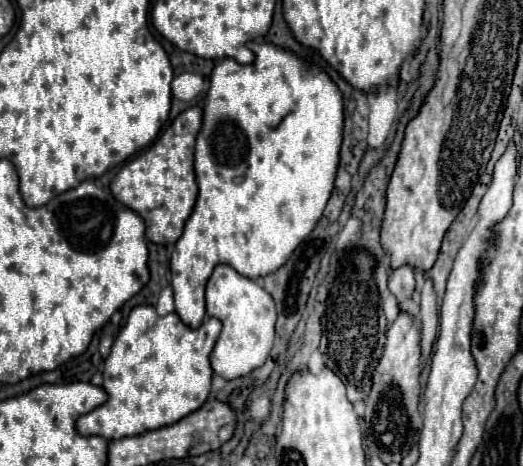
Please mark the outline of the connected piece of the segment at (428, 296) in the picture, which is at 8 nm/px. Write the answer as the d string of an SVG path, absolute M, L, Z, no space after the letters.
M426 279L424 289L420 293L420 325L422 325L422 359L426 361L432 353L432 343L436 339L438 329L438 307L432 279Z

